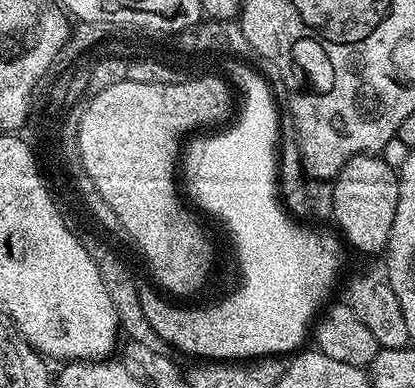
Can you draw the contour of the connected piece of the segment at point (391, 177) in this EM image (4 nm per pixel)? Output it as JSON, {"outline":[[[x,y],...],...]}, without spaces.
{"outline":[[[378,154],[354,155],[339,170],[333,180],[333,223],[339,226],[338,234],[348,248],[356,247],[367,255],[386,252],[389,229],[393,229],[393,217],[397,213],[399,177],[394,166],[390,167]]]}

